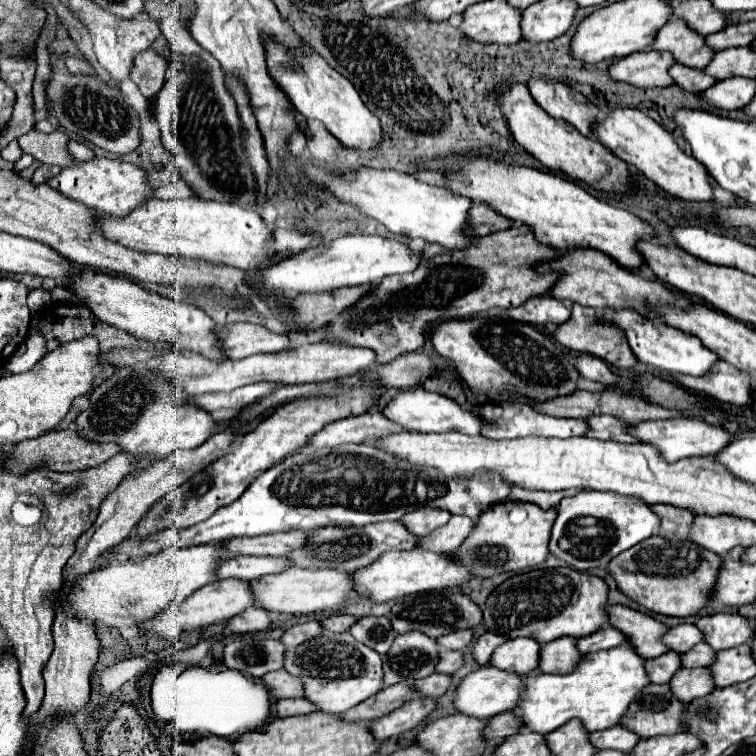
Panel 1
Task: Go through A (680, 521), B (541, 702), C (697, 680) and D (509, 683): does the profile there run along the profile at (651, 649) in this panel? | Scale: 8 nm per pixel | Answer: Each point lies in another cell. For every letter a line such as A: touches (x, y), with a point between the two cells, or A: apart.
A: apart
B: touches (635, 650)
C: apart
D: apart

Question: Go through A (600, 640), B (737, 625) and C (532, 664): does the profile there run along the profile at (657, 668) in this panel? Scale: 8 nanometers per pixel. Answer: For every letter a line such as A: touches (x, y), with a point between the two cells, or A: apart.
A: apart
B: apart
C: apart

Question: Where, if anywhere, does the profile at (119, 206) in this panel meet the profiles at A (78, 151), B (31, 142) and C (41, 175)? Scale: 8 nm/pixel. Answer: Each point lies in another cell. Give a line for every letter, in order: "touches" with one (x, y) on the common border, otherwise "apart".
A: touches (86, 161)
B: touches (69, 166)
C: touches (55, 175)

